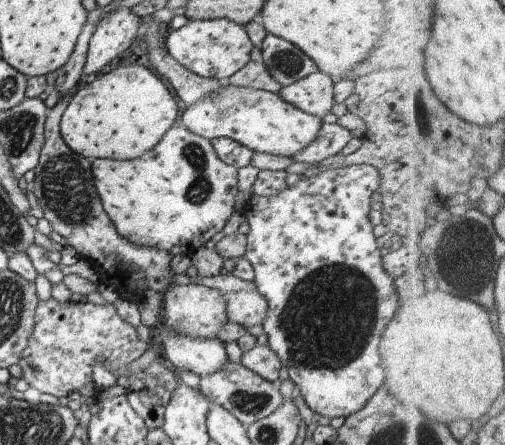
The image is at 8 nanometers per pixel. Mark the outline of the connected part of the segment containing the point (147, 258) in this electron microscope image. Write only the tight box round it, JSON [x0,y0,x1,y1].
[33,74,174,302]

